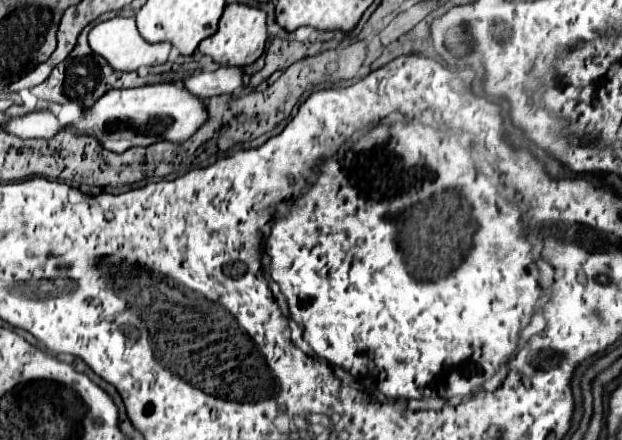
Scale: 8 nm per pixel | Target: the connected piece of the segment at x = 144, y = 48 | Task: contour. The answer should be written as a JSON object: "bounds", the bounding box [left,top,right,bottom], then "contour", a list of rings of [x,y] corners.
{"bounds":[88,16,172,72],"contour":[[[114,16],[106,22],[98,22],[90,34],[88,34],[88,42],[90,48],[100,54],[112,68],[120,70],[120,72],[132,72],[138,70],[140,66],[154,66],[154,64],[164,64],[168,60],[168,54],[172,50],[170,42],[158,42],[158,44],[150,44],[146,42],[138,28],[134,18],[124,18],[124,16]]]}

